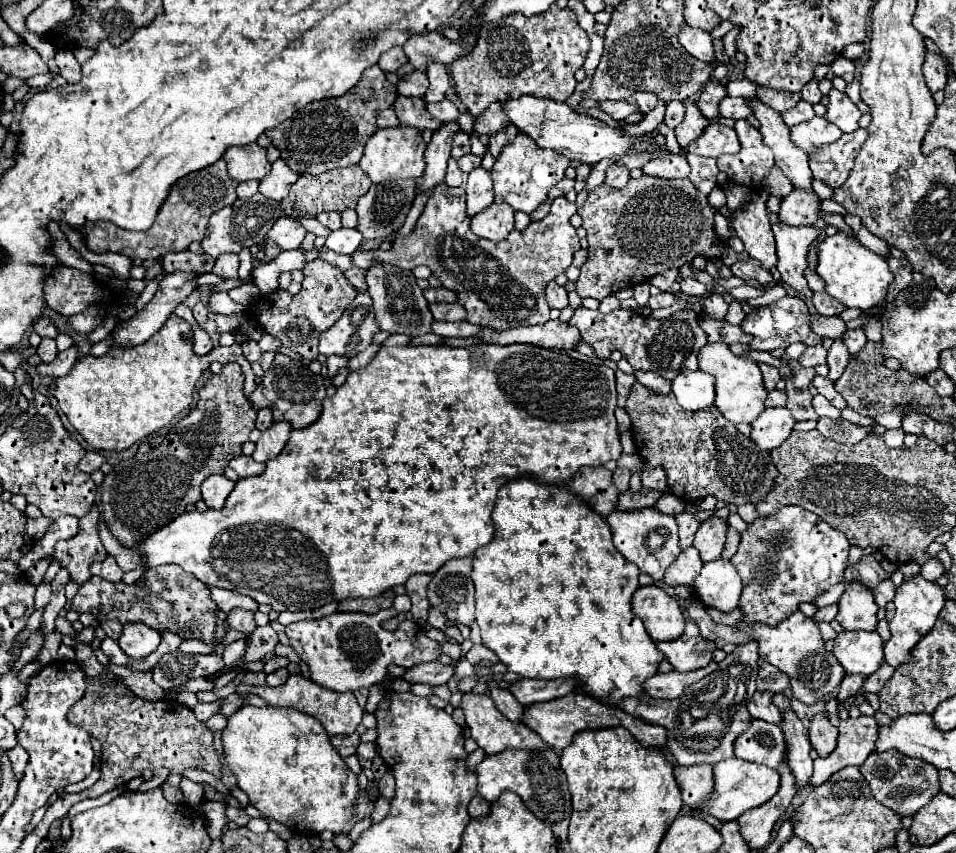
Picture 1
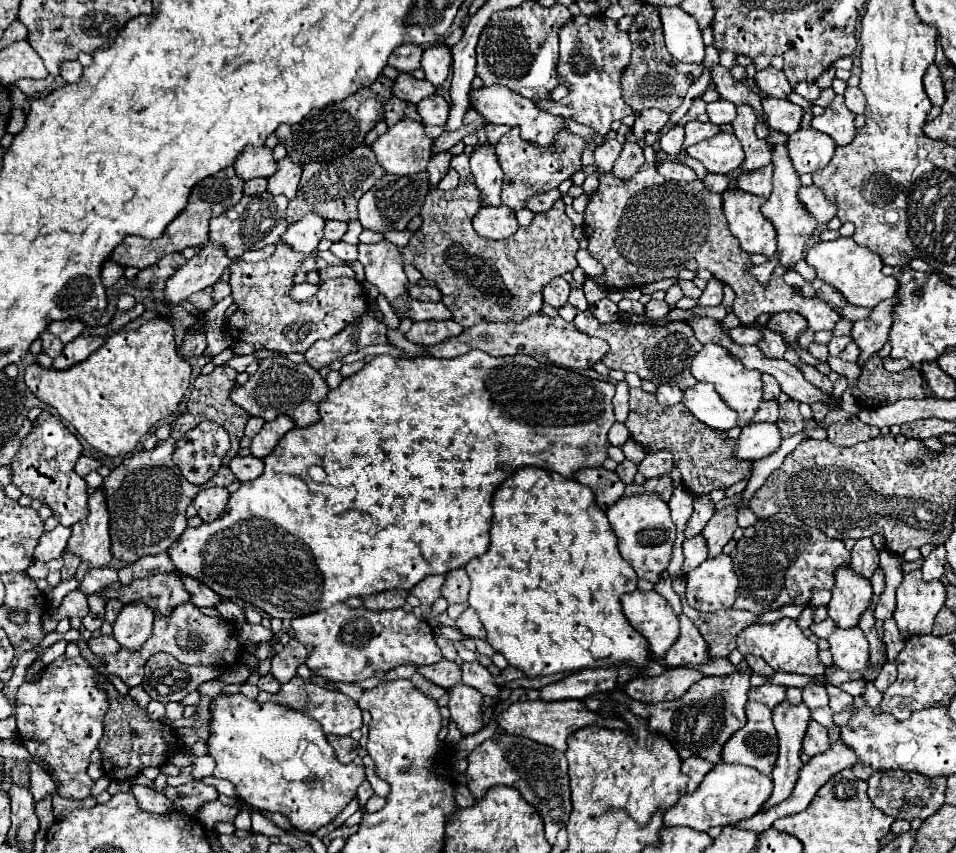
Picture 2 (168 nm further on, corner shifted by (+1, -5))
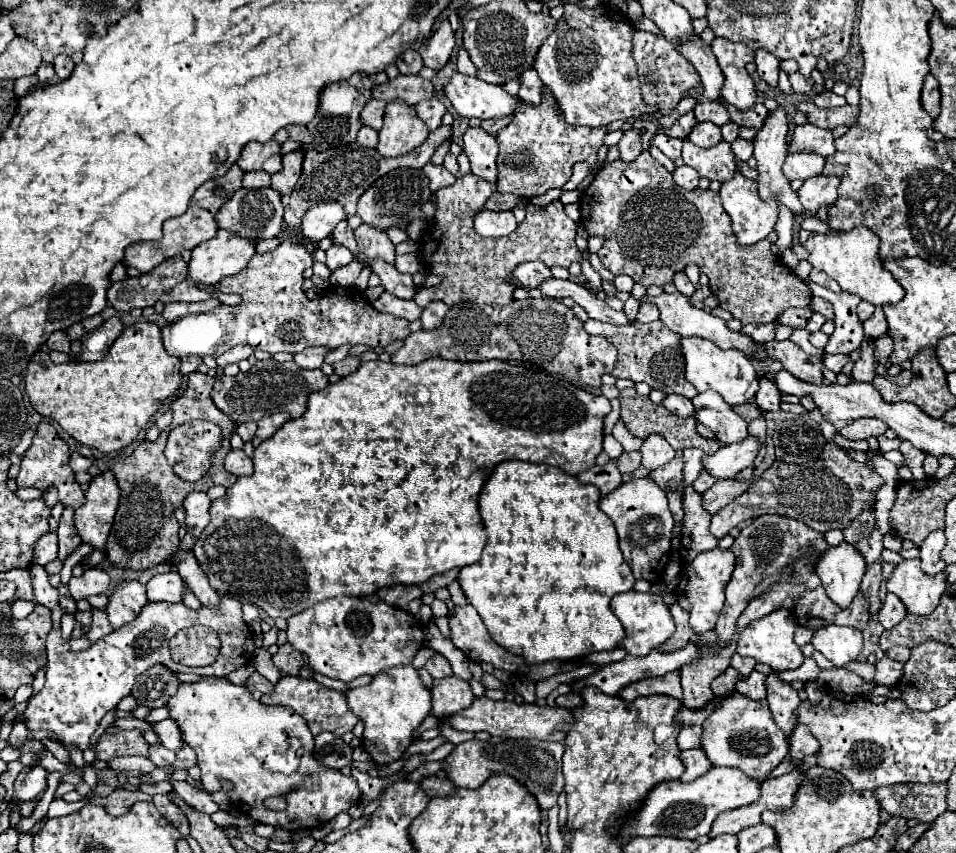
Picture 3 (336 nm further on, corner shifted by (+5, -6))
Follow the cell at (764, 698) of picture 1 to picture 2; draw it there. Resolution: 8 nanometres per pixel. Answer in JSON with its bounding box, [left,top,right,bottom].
[748,685,786,711]

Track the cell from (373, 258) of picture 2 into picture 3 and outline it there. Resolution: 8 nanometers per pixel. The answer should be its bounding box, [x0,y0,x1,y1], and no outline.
[356,224,396,262]

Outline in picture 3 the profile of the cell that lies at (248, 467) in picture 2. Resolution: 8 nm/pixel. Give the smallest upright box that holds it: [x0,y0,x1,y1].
[224,450,254,476]

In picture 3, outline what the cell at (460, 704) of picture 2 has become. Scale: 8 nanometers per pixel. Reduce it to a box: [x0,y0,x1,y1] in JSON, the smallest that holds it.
[430,674,474,718]

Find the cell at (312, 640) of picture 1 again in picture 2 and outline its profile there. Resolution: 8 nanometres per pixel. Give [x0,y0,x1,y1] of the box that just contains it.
[290,603,442,683]

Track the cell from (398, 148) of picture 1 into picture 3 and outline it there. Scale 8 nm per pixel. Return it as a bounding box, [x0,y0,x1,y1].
[376,102,428,158]

